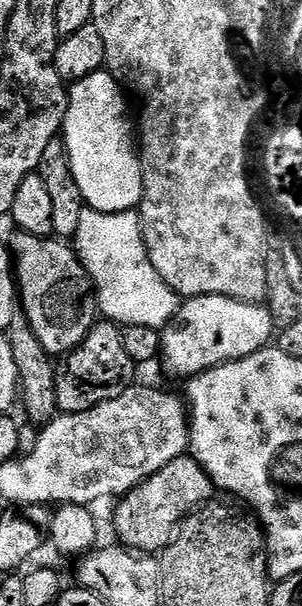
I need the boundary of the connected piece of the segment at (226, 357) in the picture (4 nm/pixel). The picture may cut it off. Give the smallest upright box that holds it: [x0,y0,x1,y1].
[160,296,274,378]

